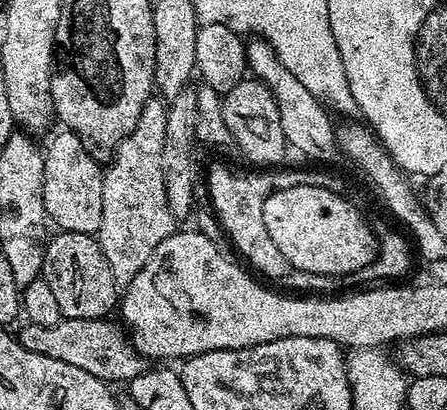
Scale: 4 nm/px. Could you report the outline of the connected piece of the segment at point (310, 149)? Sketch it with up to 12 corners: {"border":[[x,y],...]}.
{"border":[[265,38],[244,48],[251,77],[270,88],[282,132],[313,163],[338,155],[329,111]]}

